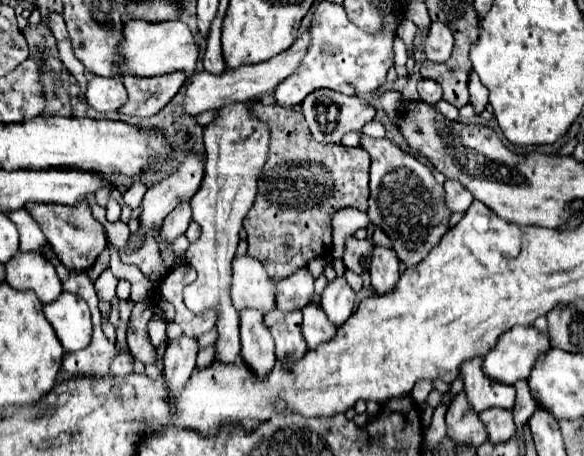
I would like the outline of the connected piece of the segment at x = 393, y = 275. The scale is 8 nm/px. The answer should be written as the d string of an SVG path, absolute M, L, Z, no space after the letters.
M375 246L373 260L369 266L369 274L371 274L371 286L375 288L377 294L393 292L393 288L401 276L399 258L395 256L395 252L389 248Z

